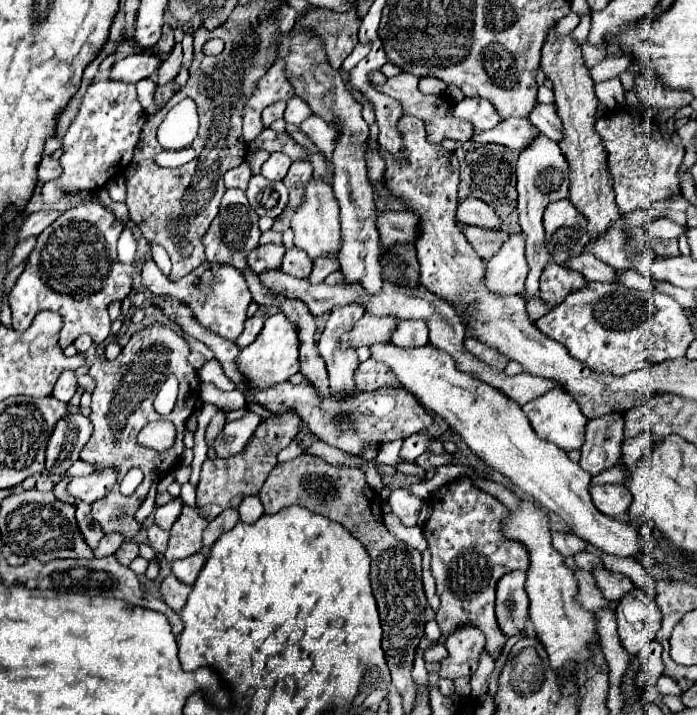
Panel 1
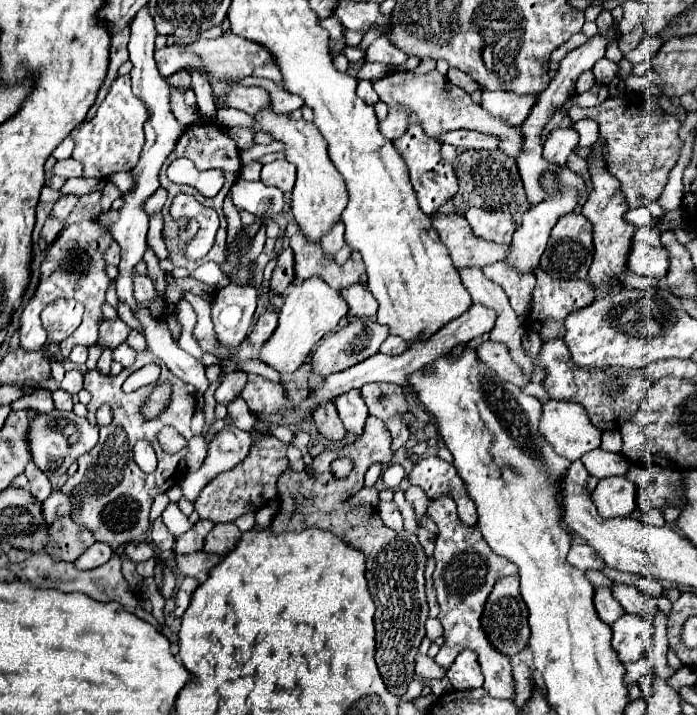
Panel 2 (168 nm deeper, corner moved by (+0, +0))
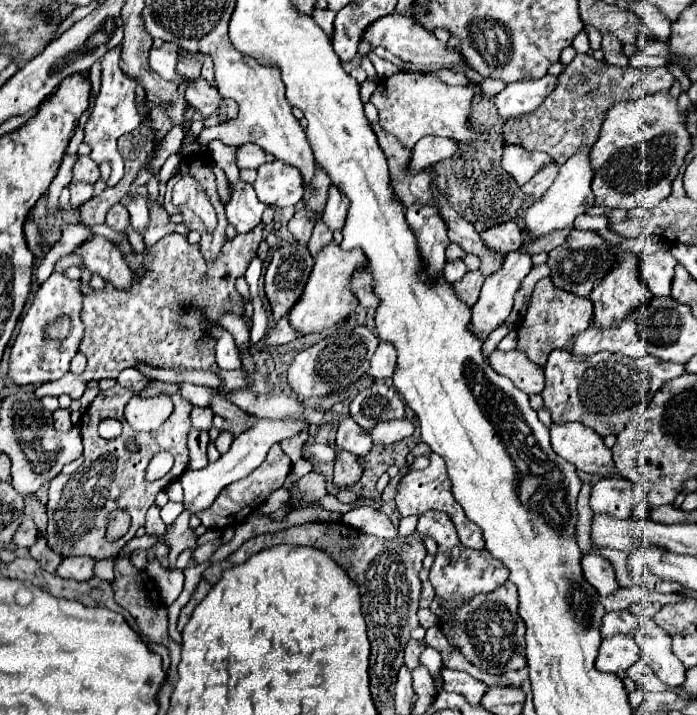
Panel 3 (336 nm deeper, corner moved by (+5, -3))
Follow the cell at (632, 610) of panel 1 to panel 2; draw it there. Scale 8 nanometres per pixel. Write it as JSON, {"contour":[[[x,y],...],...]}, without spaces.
{"contour":[[[626,613],[612,625],[612,631],[612,647],[618,651],[618,659],[622,663],[642,659],[652,647],[654,625],[640,615]]]}

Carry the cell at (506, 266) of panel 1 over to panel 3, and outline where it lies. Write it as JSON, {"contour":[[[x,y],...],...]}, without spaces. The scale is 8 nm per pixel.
{"contour":[[[583,146],[565,164],[559,166],[559,176],[555,178],[553,186],[525,214],[527,232],[531,232],[531,234],[541,238],[541,236],[545,236],[551,230],[561,230],[565,226],[571,226],[579,214],[585,214],[585,210],[593,206],[593,202],[595,202],[595,196],[591,192],[593,168],[591,168],[589,154],[591,154],[591,148]]]}

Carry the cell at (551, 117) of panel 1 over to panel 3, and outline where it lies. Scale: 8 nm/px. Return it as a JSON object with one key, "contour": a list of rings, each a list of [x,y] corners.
{"contour":[[[549,164],[547,168],[543,168],[535,178],[531,178],[521,190],[529,196],[533,196],[535,200],[539,200],[539,196],[543,196],[543,192],[547,192],[547,188],[553,184],[555,176],[559,172],[559,166],[557,164]]]}

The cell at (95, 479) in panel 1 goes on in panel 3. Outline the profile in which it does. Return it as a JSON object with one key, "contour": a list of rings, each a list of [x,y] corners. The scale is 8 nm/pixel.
{"contour":[[[23,516],[23,524],[17,528],[17,532],[15,532],[15,538],[11,540],[11,544],[15,544],[15,546],[31,546],[31,544],[35,544],[37,542],[37,526],[33,524],[33,520],[29,518],[29,516]]]}

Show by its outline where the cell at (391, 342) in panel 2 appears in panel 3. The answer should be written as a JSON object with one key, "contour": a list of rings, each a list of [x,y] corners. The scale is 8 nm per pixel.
{"contour":[[[379,342],[373,358],[371,358],[371,368],[369,376],[375,380],[385,380],[395,374],[395,364],[397,364],[397,350],[393,344]]]}

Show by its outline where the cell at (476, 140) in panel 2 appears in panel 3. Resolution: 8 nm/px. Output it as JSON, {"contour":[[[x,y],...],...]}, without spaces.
{"contour":[[[425,136],[411,150],[411,172],[427,170],[429,166],[437,164],[439,160],[445,160],[445,158],[453,156],[455,150],[457,150],[457,142],[455,140]]]}

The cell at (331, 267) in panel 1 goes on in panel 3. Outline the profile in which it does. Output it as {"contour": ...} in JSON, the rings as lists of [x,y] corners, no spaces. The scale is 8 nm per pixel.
{"contour":[[[335,184],[329,186],[329,198],[327,198],[327,206],[323,210],[323,222],[327,224],[327,228],[331,232],[343,228],[347,218],[347,200],[343,200],[343,192],[339,192],[339,188],[335,188]]]}

